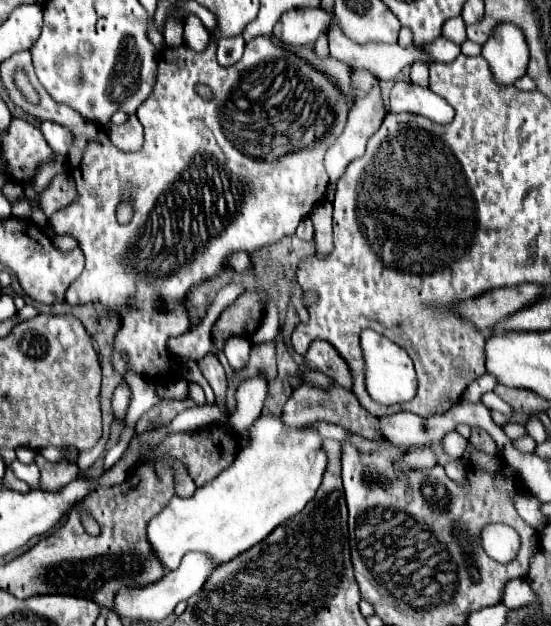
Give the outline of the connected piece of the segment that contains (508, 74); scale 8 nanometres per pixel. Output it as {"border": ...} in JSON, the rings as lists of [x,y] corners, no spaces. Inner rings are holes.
{"border":[[[512,23],[496,25],[496,31],[482,45],[482,57],[490,63],[500,85],[514,85],[528,67],[528,45],[522,29]]]}

